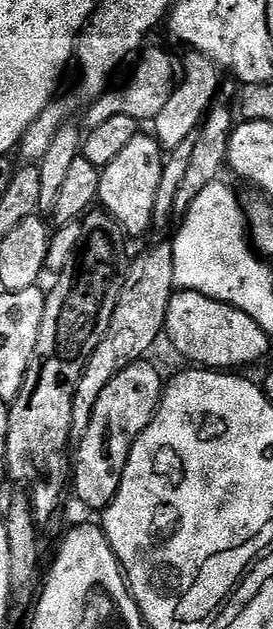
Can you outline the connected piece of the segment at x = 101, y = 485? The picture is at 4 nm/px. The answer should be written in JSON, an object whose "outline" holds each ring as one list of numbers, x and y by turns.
{"outline":[[140,361,121,369,121,373,105,385,101,397,97,397,97,405,93,405,93,421,89,421,89,429,78,436,79,448,73,451,73,491,75,487,76,497,96,513,106,511,113,501,129,453,139,434,153,421,163,399,165,379,159,376,153,364,147,362,151,361]]}

